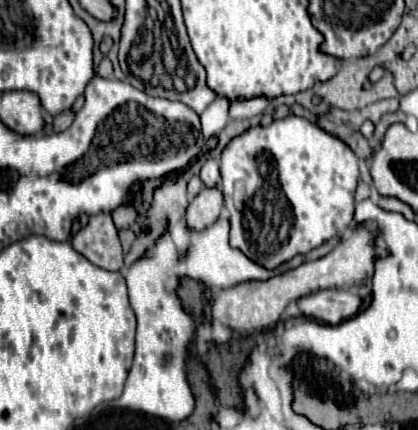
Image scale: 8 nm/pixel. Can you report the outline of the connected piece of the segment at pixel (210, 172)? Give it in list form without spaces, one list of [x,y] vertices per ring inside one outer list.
[[[214,158],[206,160],[206,164],[200,170],[200,178],[206,186],[220,186],[220,170],[218,170],[218,162]]]

